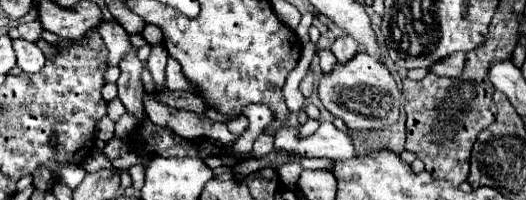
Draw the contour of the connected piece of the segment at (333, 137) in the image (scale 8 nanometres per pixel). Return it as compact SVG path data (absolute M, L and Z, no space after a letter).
M322 122L320 128L308 136L308 138L298 138L296 128L282 128L274 136L274 148L288 150L290 154L298 156L324 156L324 158L334 158L334 160L348 160L356 158L356 148L354 140L340 132L332 122Z

